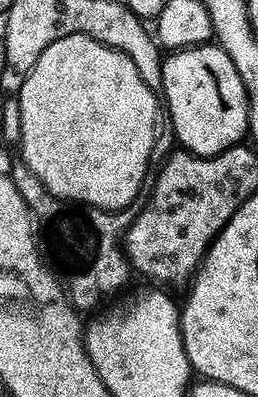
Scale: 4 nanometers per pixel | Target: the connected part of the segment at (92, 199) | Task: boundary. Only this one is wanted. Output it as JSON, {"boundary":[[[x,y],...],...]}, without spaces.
{"boundary":[[[71,34],[55,40],[39,56],[38,62],[30,70],[25,83],[20,91],[21,118],[22,118],[22,142],[19,149],[20,157],[39,176],[42,184],[49,189],[56,198],[64,198],[70,203],[81,202],[85,206],[98,206],[101,210],[114,212],[124,211],[124,206],[129,206],[141,193],[144,184],[144,174],[150,170],[149,157],[151,156],[152,140],[155,127],[155,114],[159,105],[159,98],[155,95],[154,87],[143,82],[135,64],[121,50],[113,50],[104,46],[87,34]]]}

